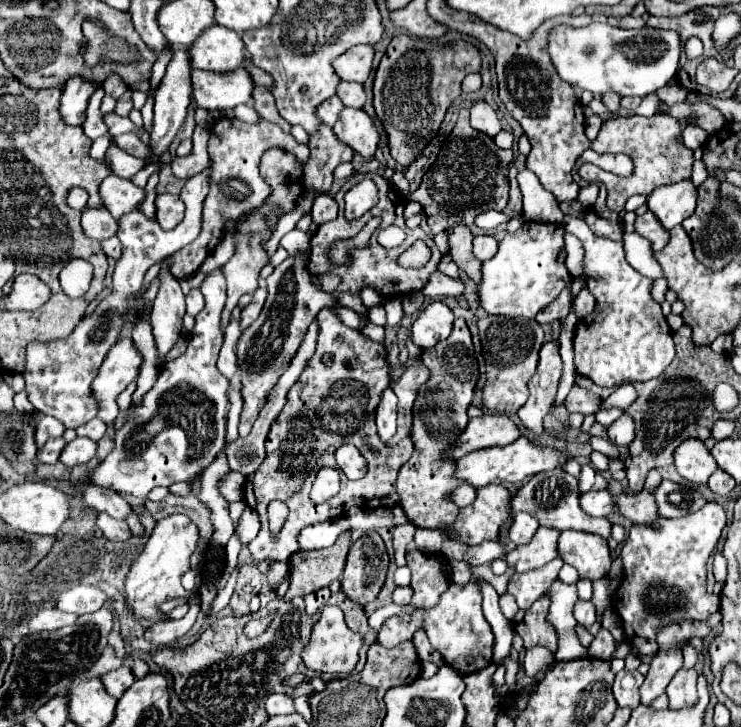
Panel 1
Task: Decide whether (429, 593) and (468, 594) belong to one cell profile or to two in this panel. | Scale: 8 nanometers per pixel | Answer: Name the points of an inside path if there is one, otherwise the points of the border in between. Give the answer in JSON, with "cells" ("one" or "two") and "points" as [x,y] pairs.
{"cells":"two","points":[[417,609],[429,610],[435,607],[435,605],[437,605],[437,603],[439,602],[440,596],[449,588],[449,585],[451,585],[452,583]]}

